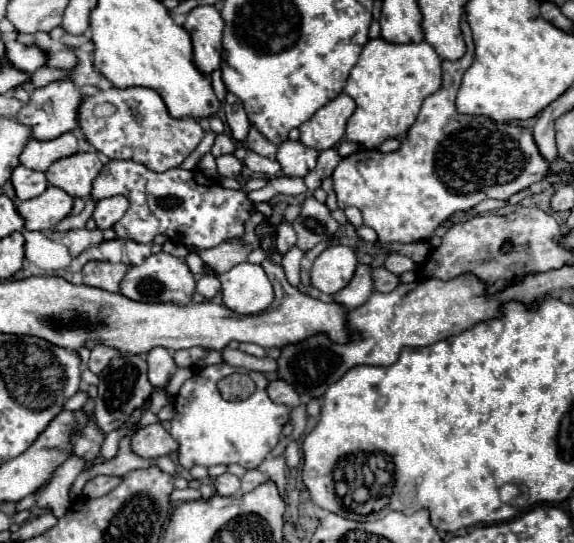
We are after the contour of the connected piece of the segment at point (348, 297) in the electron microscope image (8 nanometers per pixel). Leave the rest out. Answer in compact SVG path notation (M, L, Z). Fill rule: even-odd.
M357 265L357 271L349 285L337 291L333 295L333 301L343 305L345 309L353 309L365 303L365 299L369 299L369 295L373 293L373 281L369 279L369 271L371 271L369 265Z

